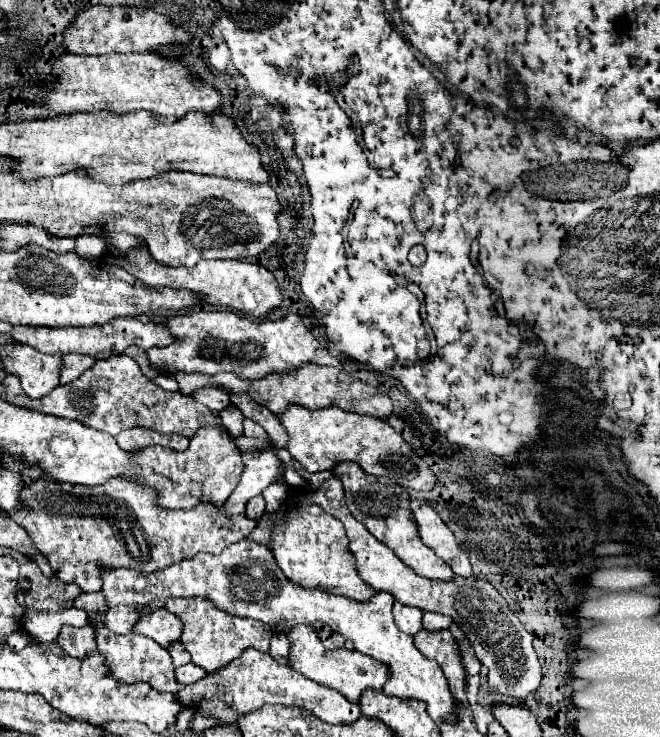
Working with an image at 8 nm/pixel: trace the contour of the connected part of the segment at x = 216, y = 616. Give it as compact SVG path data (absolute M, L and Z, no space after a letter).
M169 598L167 610L173 612L183 622L181 642L189 650L191 660L201 668L205 668L207 672L217 672L225 664L231 664L237 656L241 656L245 648L255 648L259 652L269 650L269 640L273 636L273 630L269 626L265 626L259 620L231 616L219 610L207 598Z

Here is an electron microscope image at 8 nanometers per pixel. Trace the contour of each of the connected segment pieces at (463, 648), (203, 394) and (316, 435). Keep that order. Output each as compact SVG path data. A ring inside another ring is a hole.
M451 624L449 632L451 632L453 638L457 640L457 646L459 646L459 652L461 652L461 658L463 658L463 668L465 668L467 676L475 676L475 674L479 674L479 670L481 670L481 662L477 660L477 656L475 656L475 652L473 652L471 644L469 644L469 640L467 640L467 636L459 630L457 624Z
M199 388L197 392L191 392L189 394L193 400L205 404L209 410L213 412L221 412L229 406L229 394L223 392L223 390L215 390L215 388Z
M289 406L279 420L289 432L287 450L307 472L331 470L337 462L351 460L357 462L365 472L391 478L409 490L431 490L437 484L431 466L411 448L409 442L403 440L399 432L379 418L345 412L341 408L309 412L301 406Z

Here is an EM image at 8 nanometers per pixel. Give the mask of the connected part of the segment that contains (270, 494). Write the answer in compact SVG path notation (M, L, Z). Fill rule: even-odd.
M277 480L277 482L271 484L269 488L265 488L263 498L267 500L267 508L265 508L263 516L271 516L273 512L277 512L277 510L281 508L281 504L283 504L285 498L287 498L287 482Z

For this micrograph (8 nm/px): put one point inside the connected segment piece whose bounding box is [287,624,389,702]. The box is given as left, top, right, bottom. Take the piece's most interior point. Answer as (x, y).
(347, 671)

